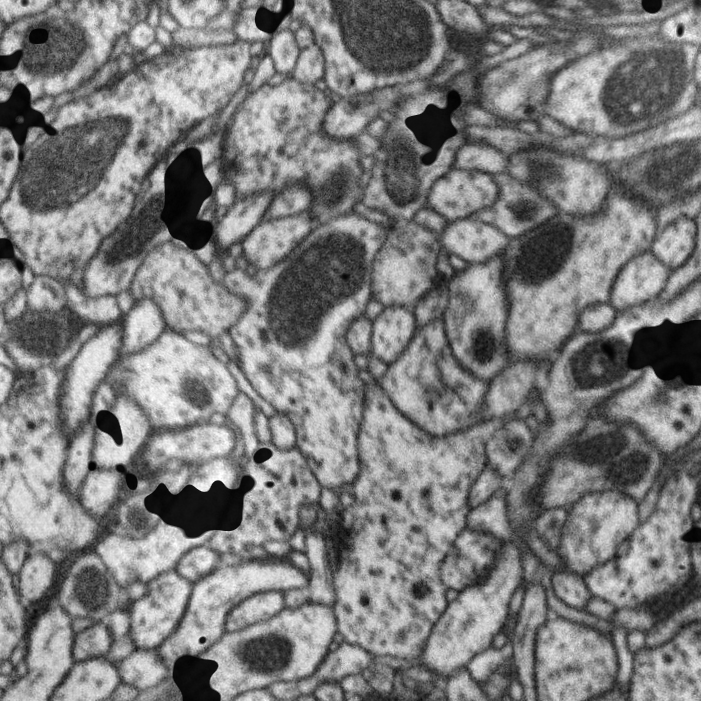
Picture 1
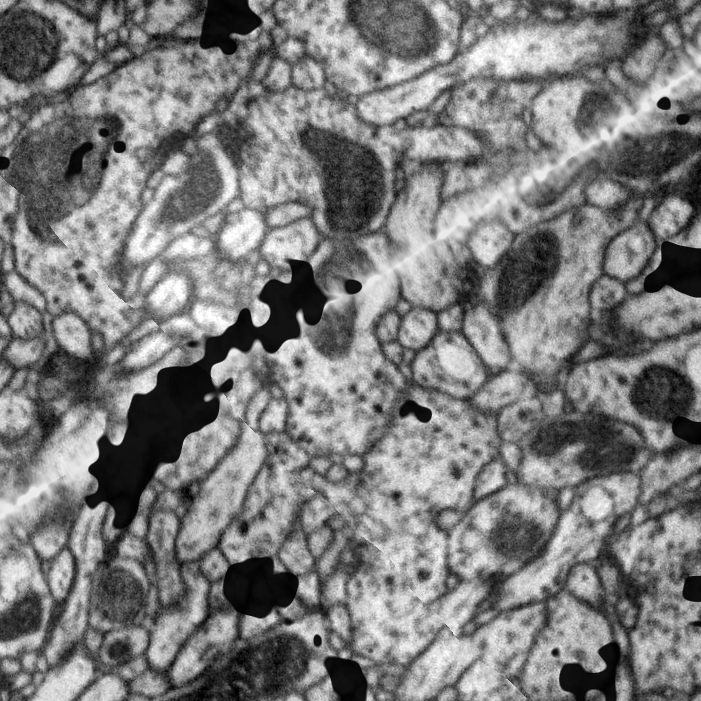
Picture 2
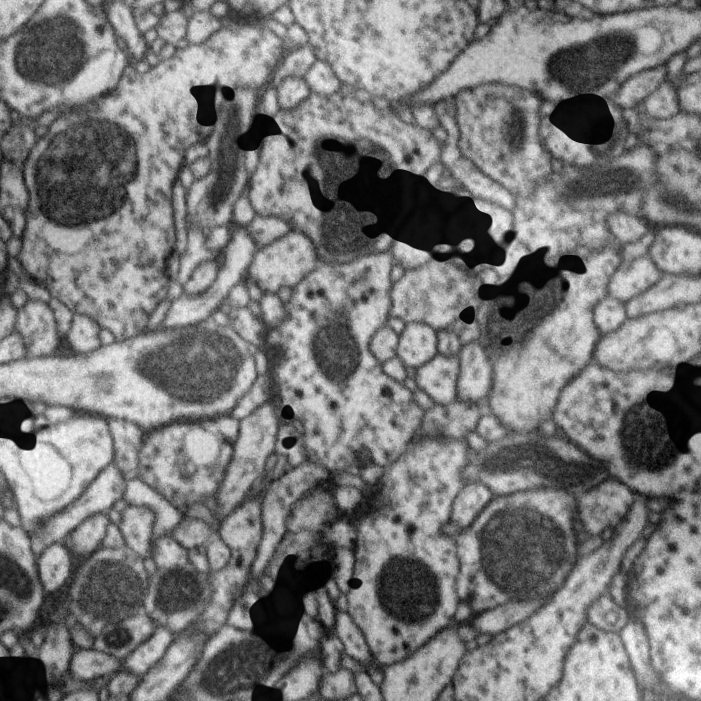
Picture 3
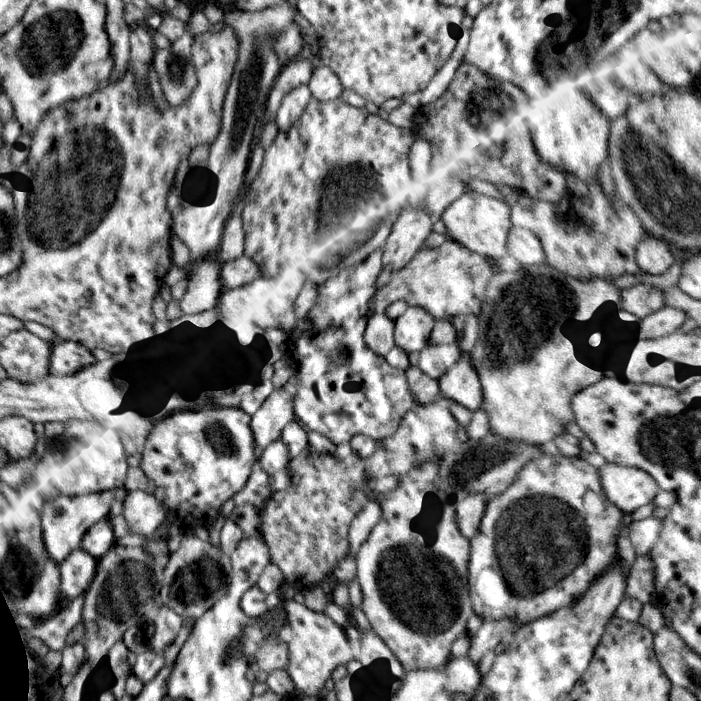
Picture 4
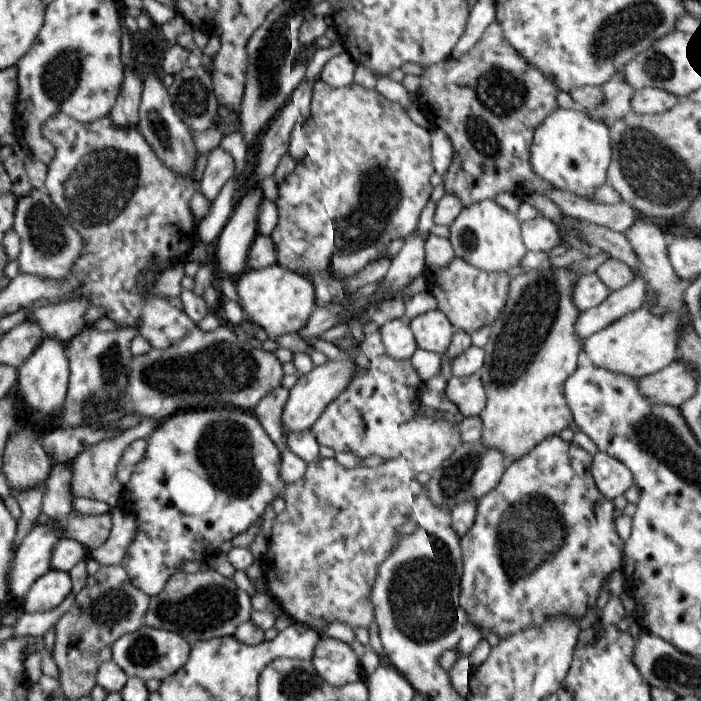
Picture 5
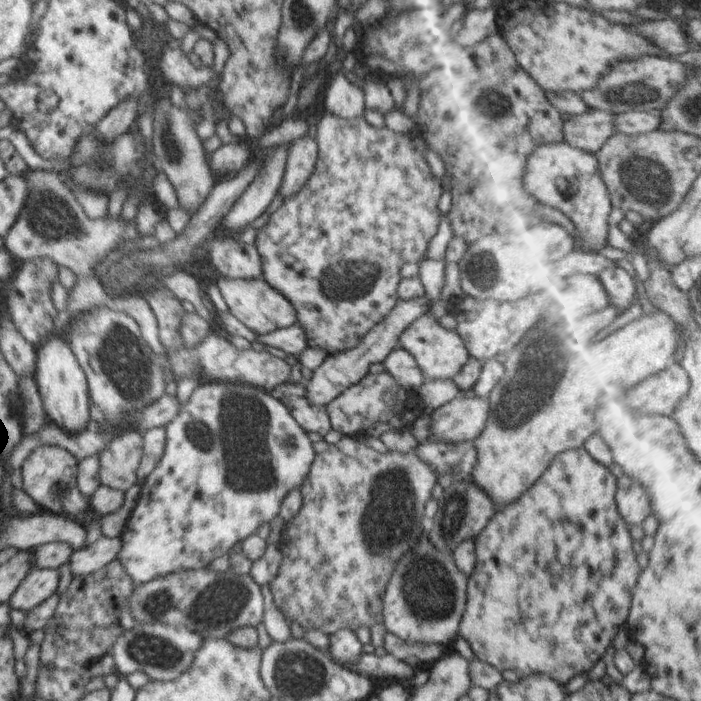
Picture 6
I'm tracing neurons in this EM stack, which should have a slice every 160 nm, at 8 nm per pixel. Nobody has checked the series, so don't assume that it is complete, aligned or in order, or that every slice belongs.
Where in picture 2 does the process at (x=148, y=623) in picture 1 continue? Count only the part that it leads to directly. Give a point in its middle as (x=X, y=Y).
(x=176, y=625)

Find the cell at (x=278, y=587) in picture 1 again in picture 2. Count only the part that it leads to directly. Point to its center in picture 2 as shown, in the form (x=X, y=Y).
(x=217, y=636)

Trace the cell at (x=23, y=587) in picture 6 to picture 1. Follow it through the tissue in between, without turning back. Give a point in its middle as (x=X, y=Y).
(x=39, y=574)

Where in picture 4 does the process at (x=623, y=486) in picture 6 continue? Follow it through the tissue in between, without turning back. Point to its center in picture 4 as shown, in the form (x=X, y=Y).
(x=630, y=488)

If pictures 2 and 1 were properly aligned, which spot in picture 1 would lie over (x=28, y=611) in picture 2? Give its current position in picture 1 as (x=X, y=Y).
(x=6, y=606)

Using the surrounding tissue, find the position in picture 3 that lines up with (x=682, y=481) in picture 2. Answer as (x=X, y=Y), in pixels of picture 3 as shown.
(x=674, y=499)

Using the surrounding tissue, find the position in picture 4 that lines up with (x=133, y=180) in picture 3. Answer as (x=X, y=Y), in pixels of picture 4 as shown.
(x=113, y=200)

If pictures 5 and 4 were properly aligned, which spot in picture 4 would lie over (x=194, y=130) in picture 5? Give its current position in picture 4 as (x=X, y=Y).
(x=185, y=119)

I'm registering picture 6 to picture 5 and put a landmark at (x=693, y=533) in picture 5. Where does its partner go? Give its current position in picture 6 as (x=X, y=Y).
(x=693, y=572)

